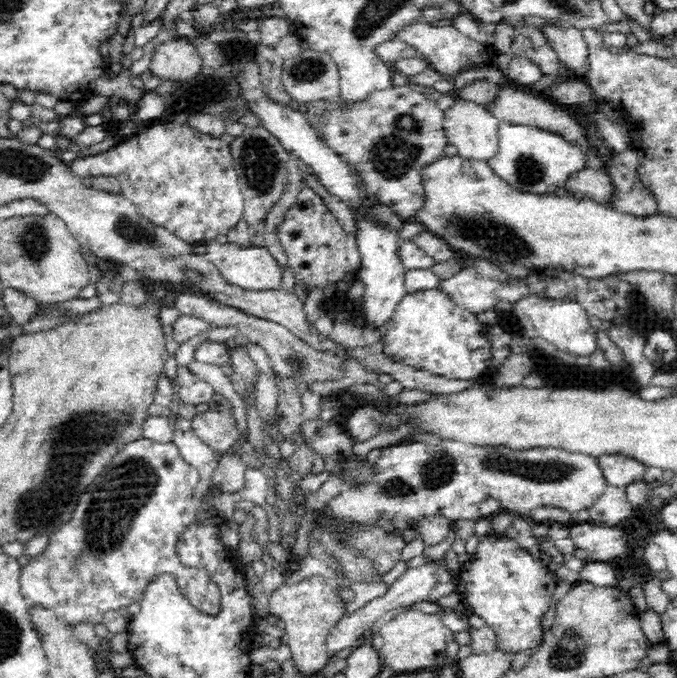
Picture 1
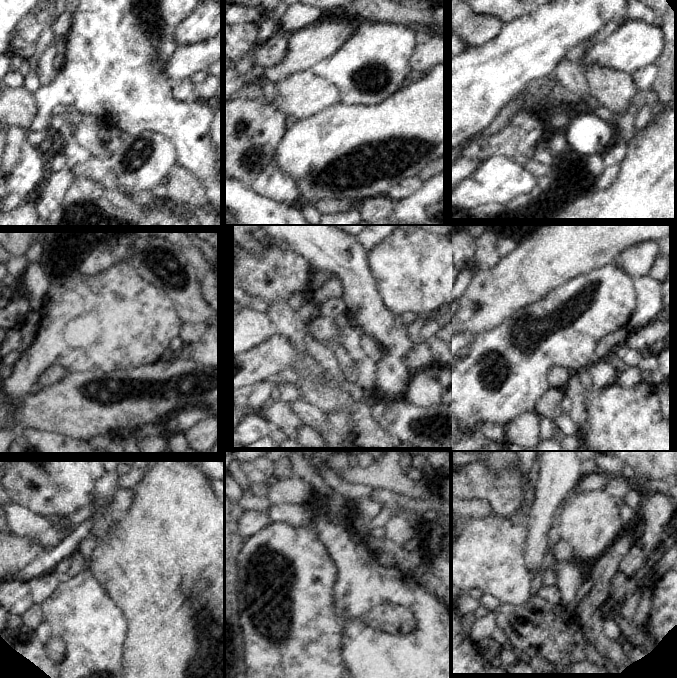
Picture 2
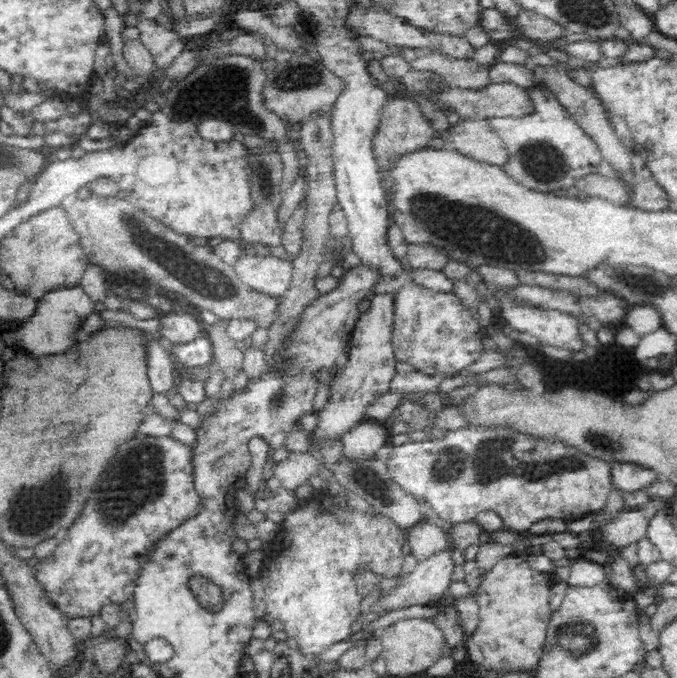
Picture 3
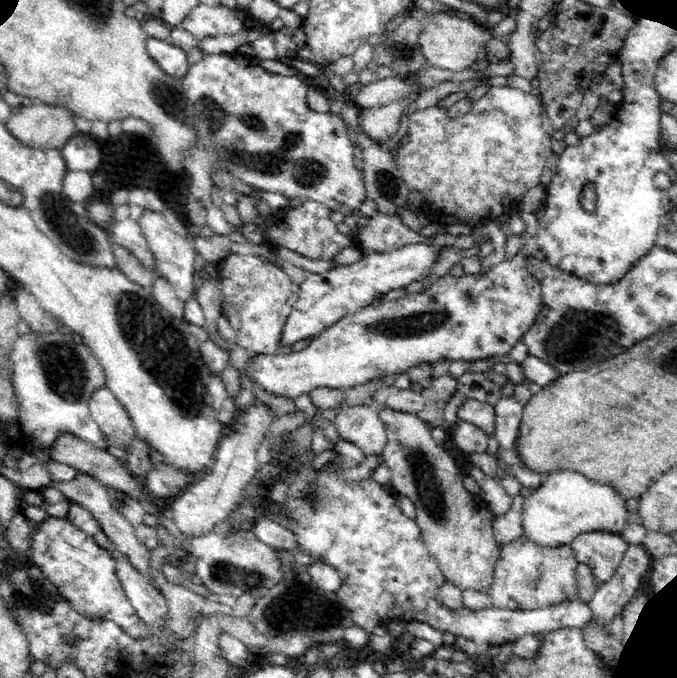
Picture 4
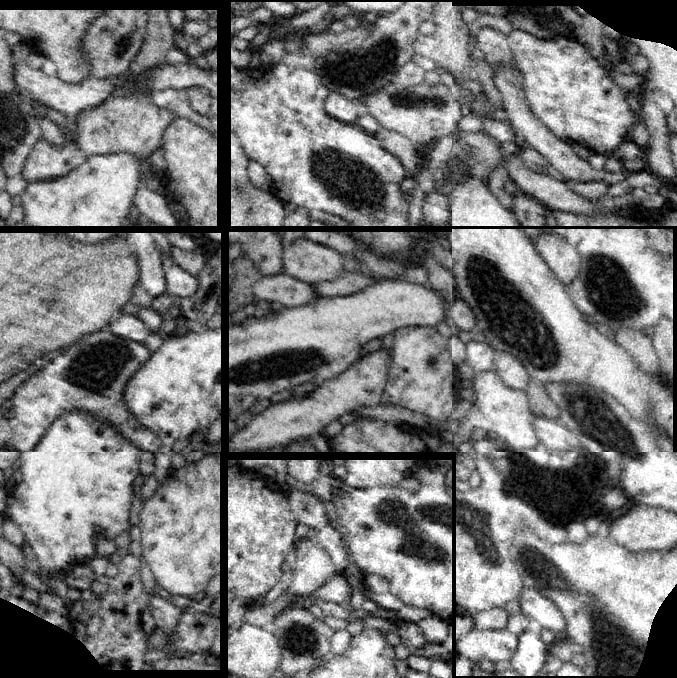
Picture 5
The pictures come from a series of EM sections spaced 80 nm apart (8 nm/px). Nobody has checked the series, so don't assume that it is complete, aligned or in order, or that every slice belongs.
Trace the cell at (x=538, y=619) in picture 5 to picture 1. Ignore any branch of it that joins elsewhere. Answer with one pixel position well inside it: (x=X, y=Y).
(x=619, y=470)

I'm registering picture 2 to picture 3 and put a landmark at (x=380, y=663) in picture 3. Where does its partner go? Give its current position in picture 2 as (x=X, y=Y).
(x=577, y=558)

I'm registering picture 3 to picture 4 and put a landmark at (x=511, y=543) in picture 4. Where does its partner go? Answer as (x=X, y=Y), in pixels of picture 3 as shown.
(x=82, y=265)

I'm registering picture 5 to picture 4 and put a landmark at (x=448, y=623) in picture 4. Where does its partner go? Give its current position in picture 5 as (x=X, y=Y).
(x=198, y=75)

